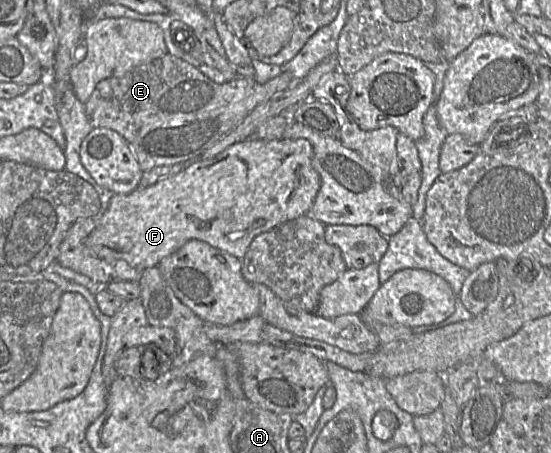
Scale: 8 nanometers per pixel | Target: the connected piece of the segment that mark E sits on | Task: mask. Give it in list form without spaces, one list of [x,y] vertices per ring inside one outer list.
[[[166,54],[142,64],[123,77],[111,77],[100,81],[85,103],[85,113],[90,125],[118,132],[131,146],[143,172],[161,166],[172,166],[186,162],[212,147],[234,130],[259,104],[247,110],[239,104],[244,95],[255,84],[254,79],[236,76],[217,84],[186,61]]]

